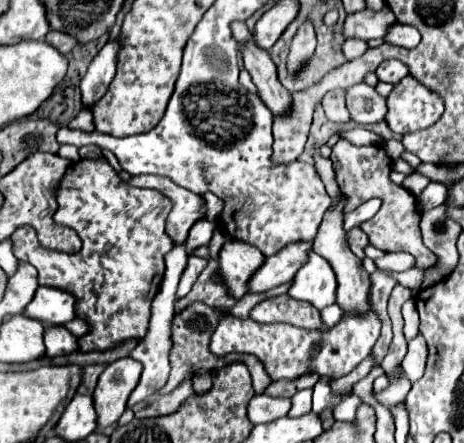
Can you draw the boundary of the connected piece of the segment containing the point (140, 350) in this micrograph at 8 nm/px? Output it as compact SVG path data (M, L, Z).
M184 244L174 246L168 254L166 254L166 274L162 280L162 286L154 297L154 304L151 308L150 328L148 328L148 336L130 352L130 356L134 360L138 360L144 366L142 378L138 382L138 386L134 388L134 392L130 394L128 400L128 408L132 408L134 404L138 404L140 400L144 400L146 396L158 392L166 382L168 382L168 374L170 374L170 350L172 350L172 322L168 316L174 316L174 302L176 302L176 288L178 288L178 280L186 268L186 250Z

